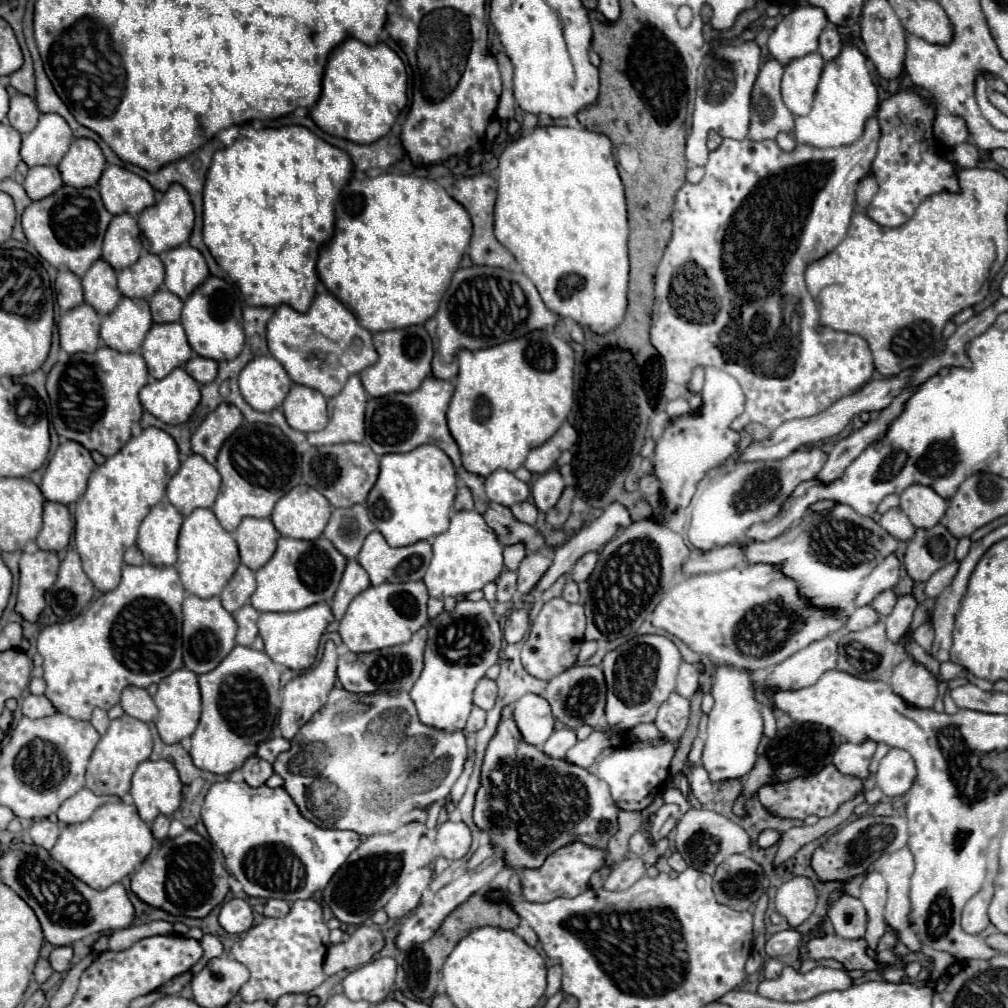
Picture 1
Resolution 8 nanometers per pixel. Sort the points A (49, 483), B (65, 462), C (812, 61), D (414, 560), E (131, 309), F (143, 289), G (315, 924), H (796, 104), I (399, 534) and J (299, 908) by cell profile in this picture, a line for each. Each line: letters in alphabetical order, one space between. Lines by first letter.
A B
C H
D
E
F
G J
I

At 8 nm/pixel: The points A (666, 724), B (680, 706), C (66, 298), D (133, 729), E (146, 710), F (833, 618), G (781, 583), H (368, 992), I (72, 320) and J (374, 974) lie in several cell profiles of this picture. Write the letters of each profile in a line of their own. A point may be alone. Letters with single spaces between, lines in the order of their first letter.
A B
C
D
E
F G
H J
I

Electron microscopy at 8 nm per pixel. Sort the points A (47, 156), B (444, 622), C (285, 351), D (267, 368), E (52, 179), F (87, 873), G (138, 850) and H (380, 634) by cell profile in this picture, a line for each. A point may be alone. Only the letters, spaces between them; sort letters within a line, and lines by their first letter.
A
B
C
D
E
F G
H

